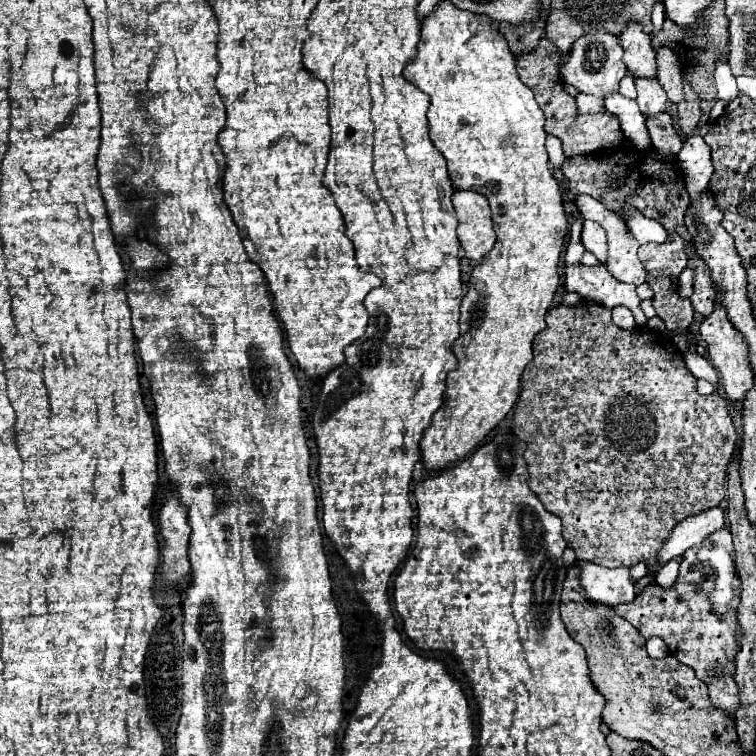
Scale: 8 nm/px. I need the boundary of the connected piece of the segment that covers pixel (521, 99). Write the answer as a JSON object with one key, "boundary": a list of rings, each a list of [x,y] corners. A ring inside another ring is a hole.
{"boundary":[[[438,3],[438,11],[422,21],[418,55],[404,73],[430,97],[428,123],[432,143],[448,163],[454,189],[470,189],[490,201],[492,223],[498,237],[482,265],[476,265],[472,271],[460,307],[460,337],[452,345],[460,365],[448,375],[442,405],[432,417],[432,427],[424,431],[420,441],[424,467],[438,471],[456,465],[474,451],[514,407],[520,391],[520,375],[532,361],[532,339],[544,329],[544,315],[558,289],[558,261],[568,233],[568,221],[562,207],[562,193],[550,173],[548,153],[544,149],[544,113],[530,87],[520,81],[514,55],[492,21],[484,15],[462,11],[452,3]]]}

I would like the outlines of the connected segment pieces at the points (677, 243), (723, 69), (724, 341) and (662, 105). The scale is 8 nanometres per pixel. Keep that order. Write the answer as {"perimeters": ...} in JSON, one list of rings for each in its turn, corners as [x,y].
{"perimeters":[[[[668,233],[668,239],[664,243],[644,243],[638,249],[638,259],[642,261],[644,269],[646,269],[646,283],[650,285],[650,289],[654,291],[652,297],[652,305],[656,309],[656,315],[666,323],[668,331],[682,331],[688,329],[692,323],[692,305],[690,301],[678,297],[678,287],[674,285],[682,267],[686,267],[686,243],[680,235],[676,233]]],[[[726,61],[716,63],[714,79],[716,79],[716,89],[718,89],[718,99],[720,101],[724,101],[728,105],[730,101],[734,101],[734,97],[738,97],[740,91],[736,87],[734,75],[730,75],[730,67],[728,67]]],[[[716,297],[714,313],[708,315],[700,325],[700,337],[708,343],[708,355],[716,371],[720,373],[720,381],[728,401],[732,401],[734,405],[744,405],[746,393],[754,387],[754,377],[750,375],[750,365],[746,363],[746,343],[742,343],[742,335],[734,331],[734,325],[726,319],[726,313],[722,311],[722,307],[718,307],[718,297]]],[[[634,79],[636,91],[638,91],[638,107],[646,117],[656,117],[658,113],[666,111],[668,97],[664,89],[660,87],[658,79],[646,81],[646,79]]]]}

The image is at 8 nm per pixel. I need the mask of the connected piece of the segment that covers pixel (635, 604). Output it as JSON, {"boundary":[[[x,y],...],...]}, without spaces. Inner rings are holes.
{"boundary":[[[720,529],[708,535],[698,547],[682,555],[680,575],[668,589],[658,583],[646,585],[634,601],[622,603],[616,609],[620,617],[630,621],[646,639],[658,635],[666,641],[670,653],[684,665],[692,667],[710,689],[710,701],[716,709],[734,719],[738,711],[738,685],[730,671],[734,671],[734,657],[738,653],[738,603],[740,603],[740,577],[734,563],[732,535]]]}

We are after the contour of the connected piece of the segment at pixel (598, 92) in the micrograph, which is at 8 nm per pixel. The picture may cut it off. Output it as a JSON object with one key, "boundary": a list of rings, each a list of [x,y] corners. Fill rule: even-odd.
{"boundary":[[[590,31],[590,35],[582,35],[582,39],[574,43],[570,59],[564,63],[560,75],[564,83],[574,85],[580,93],[588,93],[602,99],[614,95],[618,91],[620,79],[626,75],[620,39],[614,35],[606,35],[602,31]]]}

